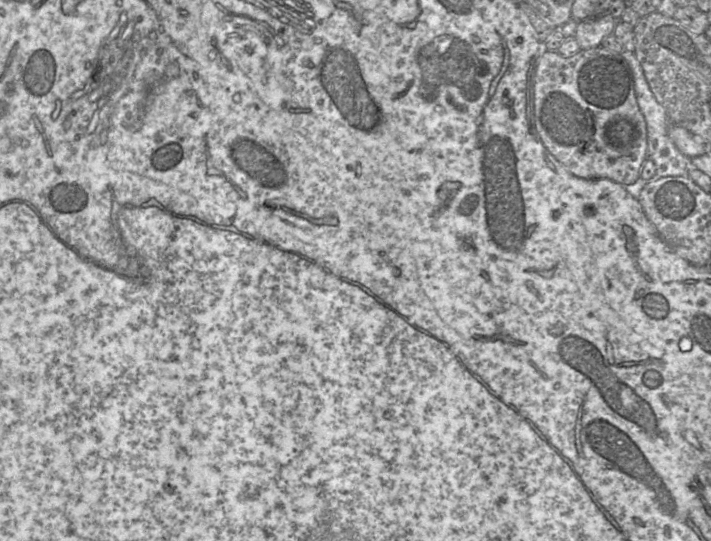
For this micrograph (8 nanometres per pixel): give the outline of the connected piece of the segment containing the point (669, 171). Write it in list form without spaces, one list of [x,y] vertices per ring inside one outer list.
[[[623,50],[620,54],[628,62],[634,75],[634,86],[638,106],[645,118],[647,126],[647,159],[654,162],[656,166],[656,177],[685,176],[691,168],[691,159],[685,156],[671,140],[668,129],[668,120],[664,107],[656,100],[649,84],[645,78],[643,68],[634,52]]]

